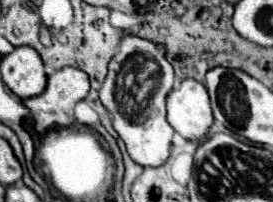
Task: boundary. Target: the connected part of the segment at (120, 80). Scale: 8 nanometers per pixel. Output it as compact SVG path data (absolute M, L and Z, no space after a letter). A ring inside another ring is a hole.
M125 34L117 54L109 62L109 74L99 90L101 102L113 118L117 134L127 144L129 156L141 166L161 166L171 152L175 130L165 118L165 98L175 84L173 66L165 58L165 46L135 34Z

